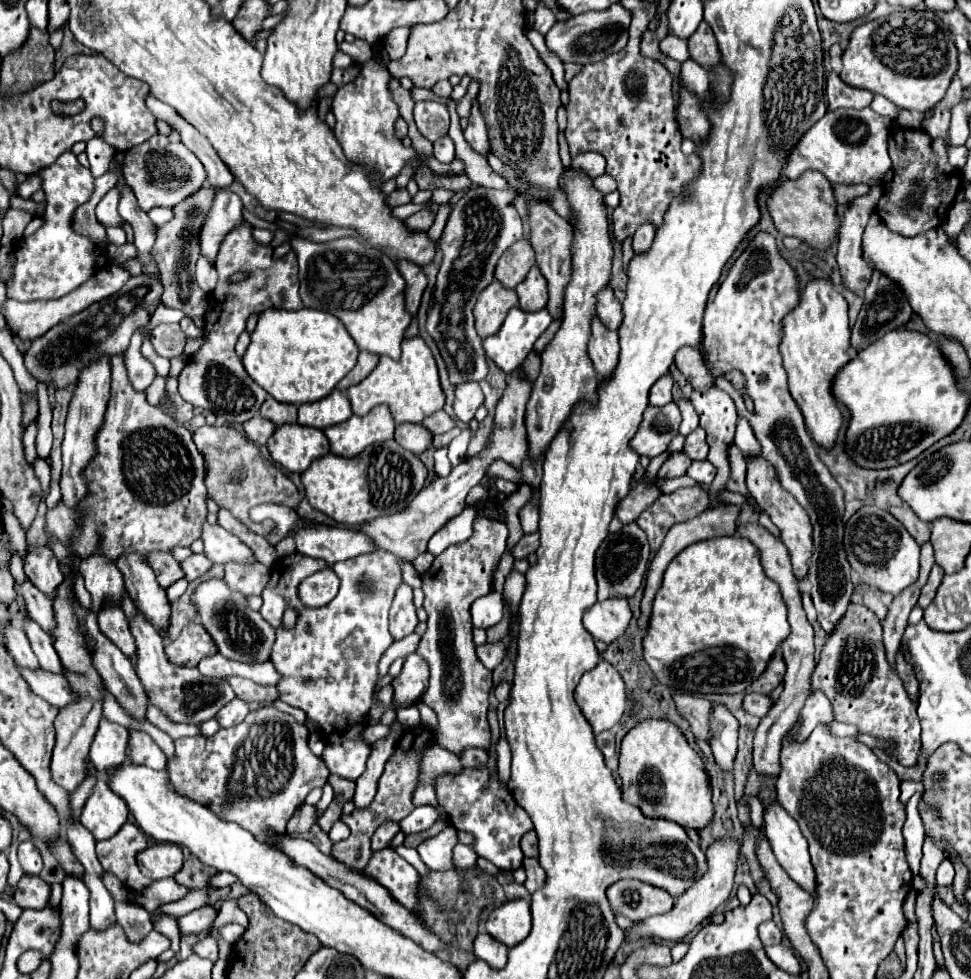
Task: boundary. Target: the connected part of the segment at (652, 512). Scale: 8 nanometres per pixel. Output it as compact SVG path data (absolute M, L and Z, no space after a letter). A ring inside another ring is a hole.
M678 488L672 494L660 494L658 500L640 514L636 524L648 534L650 548L656 552L674 524L696 518L708 506L708 494L702 488Z

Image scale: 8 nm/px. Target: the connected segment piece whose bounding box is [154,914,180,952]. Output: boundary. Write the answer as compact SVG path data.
M162 916L158 922L154 922L154 928L158 930L158 932L162 932L164 936L168 936L170 940L172 940L172 950L174 952L178 952L178 936L180 936L180 932L178 932L178 924L176 924L176 918L174 916Z

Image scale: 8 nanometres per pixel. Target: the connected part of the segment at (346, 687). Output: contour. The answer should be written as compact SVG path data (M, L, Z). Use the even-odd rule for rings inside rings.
M384 550L336 562L332 566L340 578L336 598L322 608L306 608L298 600L296 588L306 576L320 568L320 560L300 552L280 558L264 588L260 614L276 630L270 660L280 674L280 682L276 684L280 700L302 708L322 730L326 738L322 760L328 764L328 770L346 780L358 780L370 756L370 744L362 736L366 728L364 718L372 702L372 688L378 680L378 660L394 642L388 630L388 610L402 576L398 556ZM288 608L298 612L294 628L284 628L282 624L282 614Z

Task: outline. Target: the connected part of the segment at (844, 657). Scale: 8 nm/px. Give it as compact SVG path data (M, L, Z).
M850 604L846 614L840 618L836 628L826 636L826 642L820 652L820 660L810 676L810 690L824 692L834 708L834 720L852 724L858 728L860 734L870 734L878 738L880 742L892 744L886 752L890 758L898 760L902 766L916 766L918 758L922 754L922 742L920 742L920 720L916 716L918 700L912 700L904 688L904 682L900 680L896 668L886 660L884 644L882 644L882 624L876 618L876 614L866 608L864 604Z

